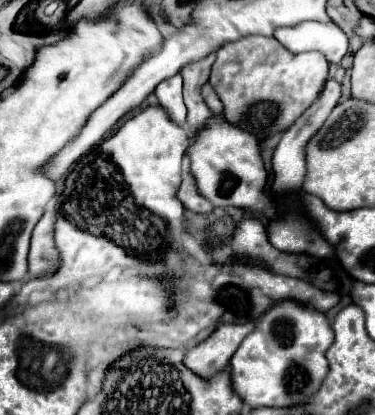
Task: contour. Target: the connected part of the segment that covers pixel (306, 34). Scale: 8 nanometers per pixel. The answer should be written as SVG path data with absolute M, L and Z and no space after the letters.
M310 20L290 28L276 28L274 38L290 52L318 50L332 64L338 64L348 52L348 36L334 22Z

